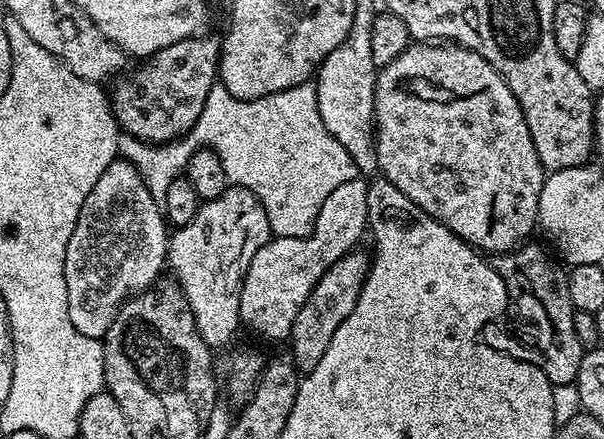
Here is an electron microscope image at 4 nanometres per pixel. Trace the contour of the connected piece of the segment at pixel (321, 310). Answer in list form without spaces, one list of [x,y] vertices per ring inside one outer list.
[[[358,253],[346,254],[332,267],[327,268],[294,317],[290,333],[290,341],[292,340],[290,357],[301,375],[314,372],[314,368],[318,368],[318,360],[326,356],[326,347],[330,344],[334,332],[338,332],[338,324],[342,324],[342,320],[346,320],[346,316],[354,312],[354,304],[358,304],[358,296],[362,292],[364,281],[368,279],[370,265],[369,255]]]

